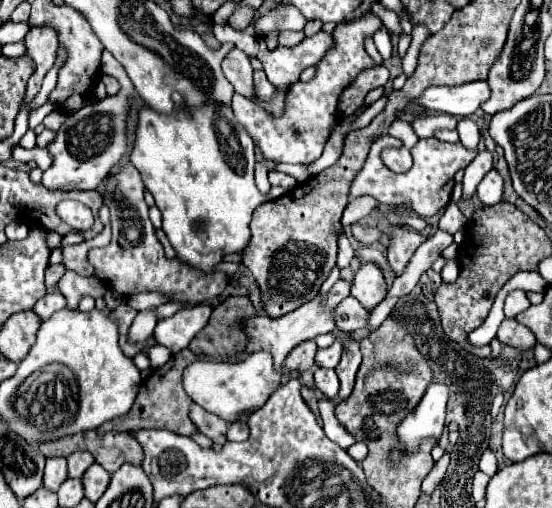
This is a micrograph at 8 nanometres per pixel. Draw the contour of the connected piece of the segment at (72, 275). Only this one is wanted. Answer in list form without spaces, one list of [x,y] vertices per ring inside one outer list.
[[[65,271],[65,275],[59,281],[59,291],[67,299],[67,309],[73,311],[73,309],[79,307],[79,301],[85,295],[103,297],[103,293],[107,291],[107,287],[97,277],[81,277],[75,271]]]

